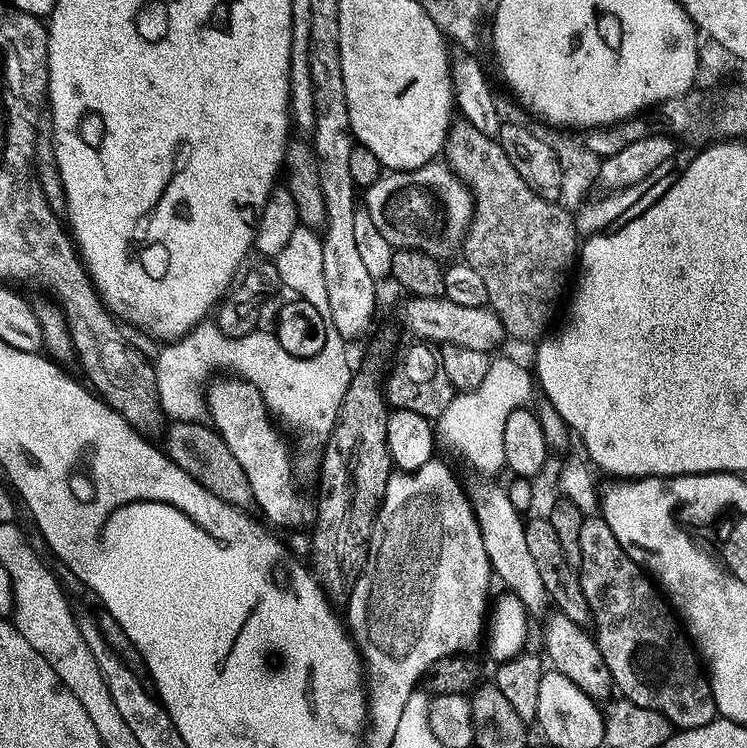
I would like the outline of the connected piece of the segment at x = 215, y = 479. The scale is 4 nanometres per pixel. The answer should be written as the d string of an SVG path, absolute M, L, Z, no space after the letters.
M177 420L169 423L162 433L163 451L179 468L186 470L186 474L190 474L198 486L210 490L210 494L222 498L222 502L230 502L230 506L235 508L251 509L254 504L252 491L248 479L242 474L242 468L238 466L238 460L234 454L230 454L230 448L226 442L222 442L215 428L200 423L204 422Z

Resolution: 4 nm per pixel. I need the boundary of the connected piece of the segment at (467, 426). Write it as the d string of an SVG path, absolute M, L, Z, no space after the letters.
M496 360L489 363L486 378L469 392L453 395L450 406L438 417L438 436L469 464L480 472L496 472L505 467L502 430L506 418L514 410L525 407L534 392L534 376L516 360Z

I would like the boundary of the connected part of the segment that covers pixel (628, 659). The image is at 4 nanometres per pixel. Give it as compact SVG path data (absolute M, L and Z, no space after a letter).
M602 516L585 517L580 528L580 548L580 585L591 610L592 626L596 628L594 639L617 691L634 705L663 714L680 730L689 727L690 722L704 726L717 719L711 683L695 649L681 632L661 593L644 570L618 546Z

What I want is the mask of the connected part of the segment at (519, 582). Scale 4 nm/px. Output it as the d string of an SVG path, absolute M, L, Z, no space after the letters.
M480 484L470 492L472 509L476 513L476 521L482 534L482 546L486 546L488 561L497 581L505 584L505 589L517 596L528 610L549 607L548 591L542 586L542 577L534 567L534 557L526 546L524 533L525 521L518 509L510 504L503 487L495 488L492 484Z

